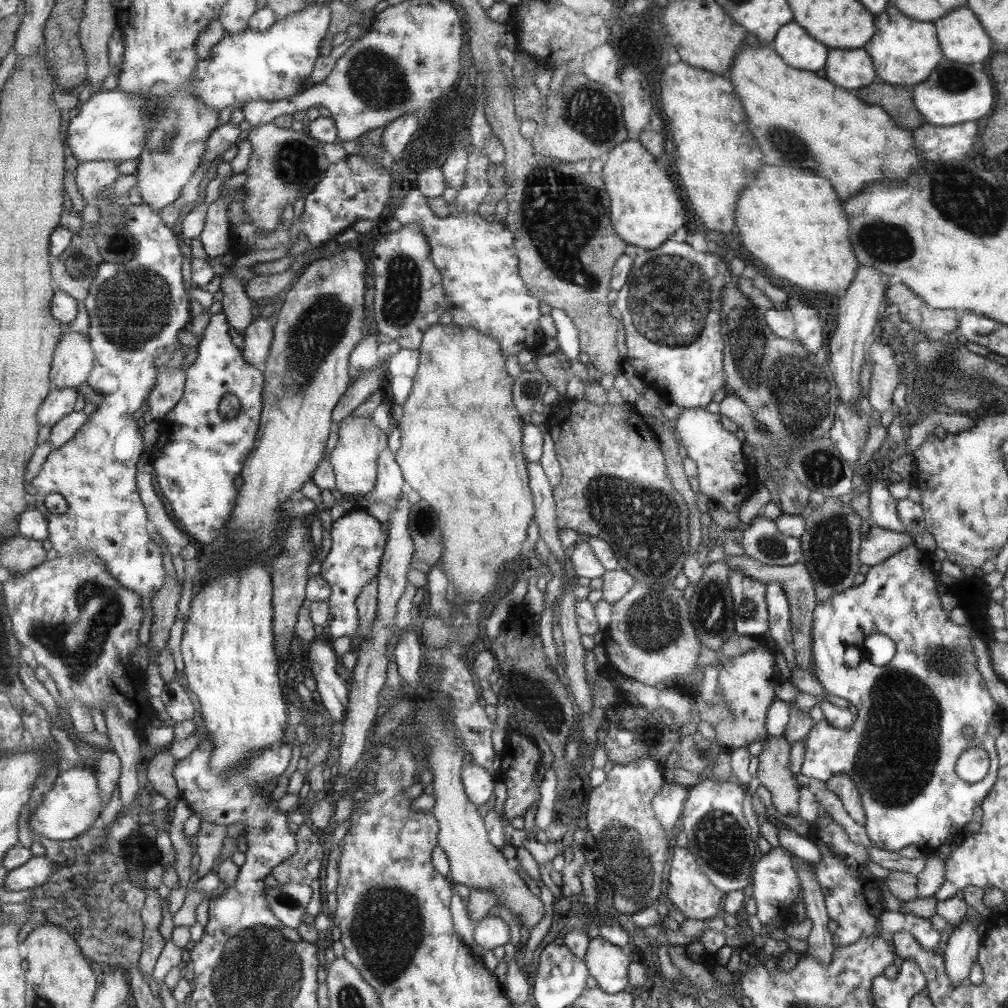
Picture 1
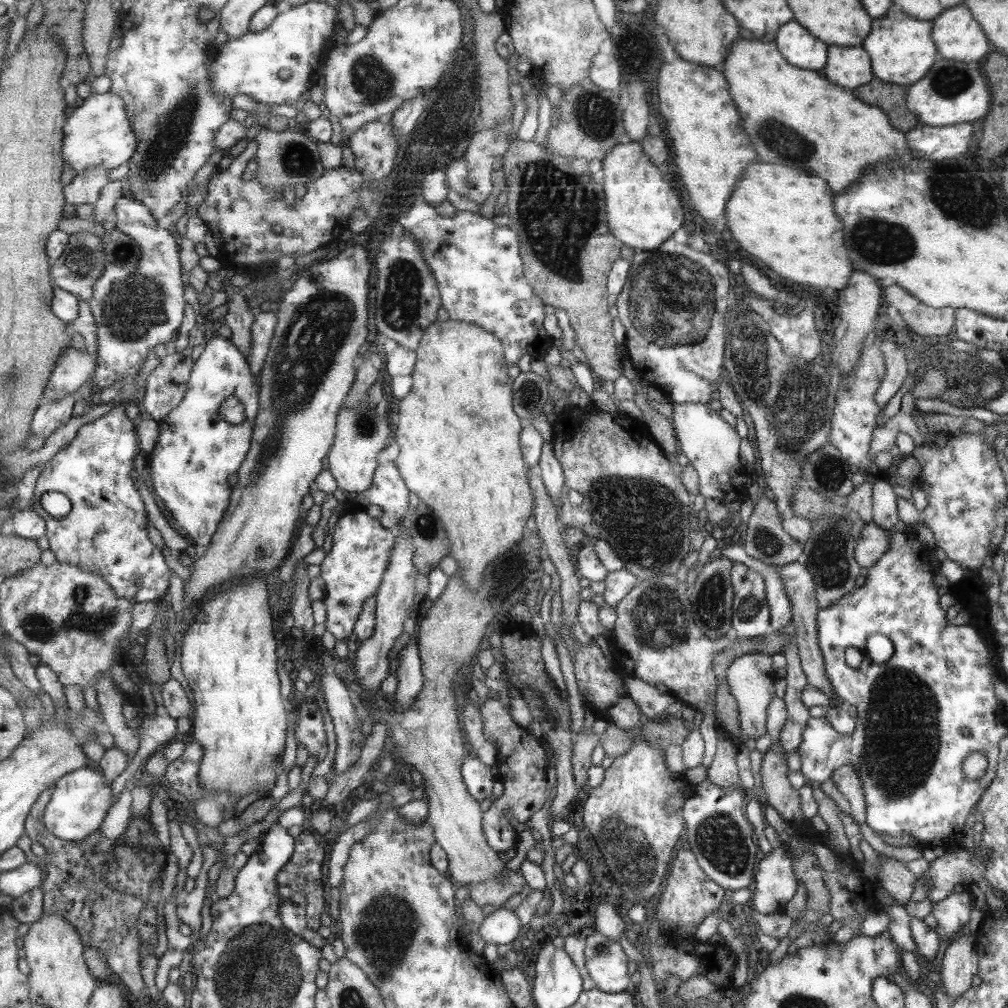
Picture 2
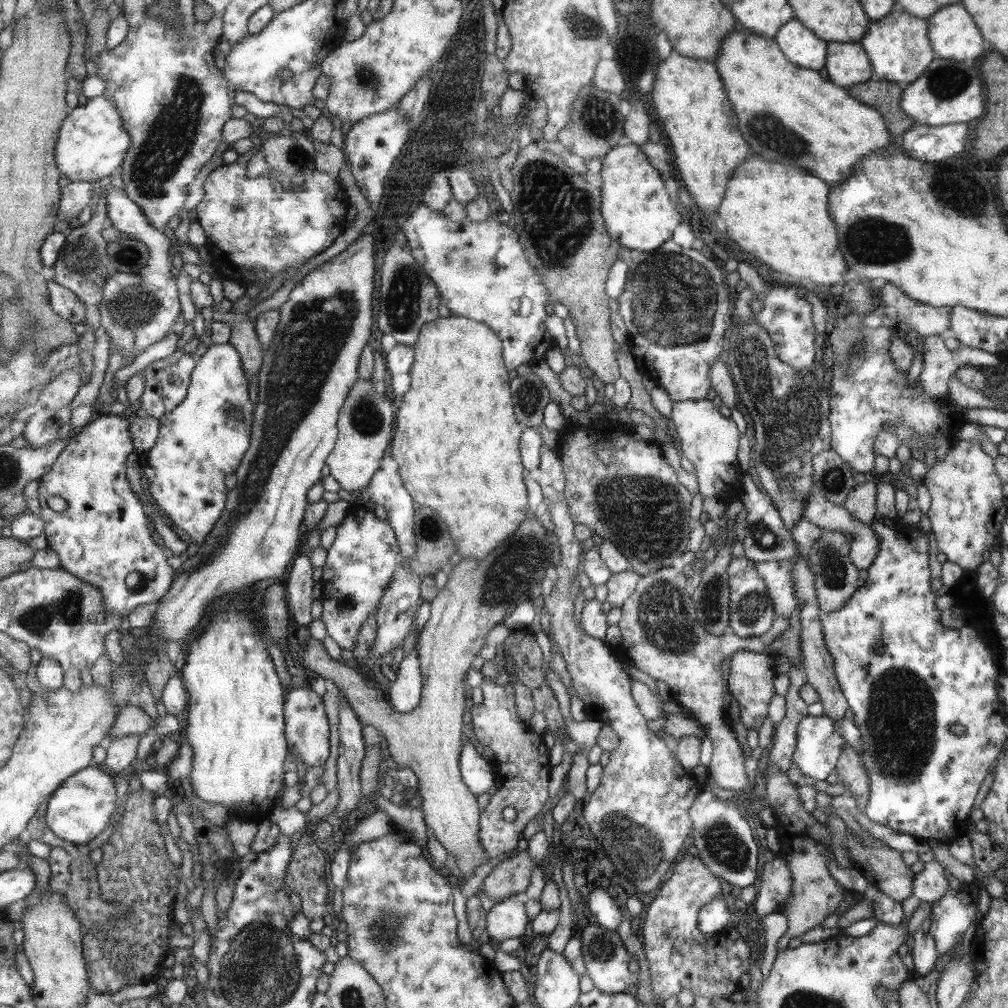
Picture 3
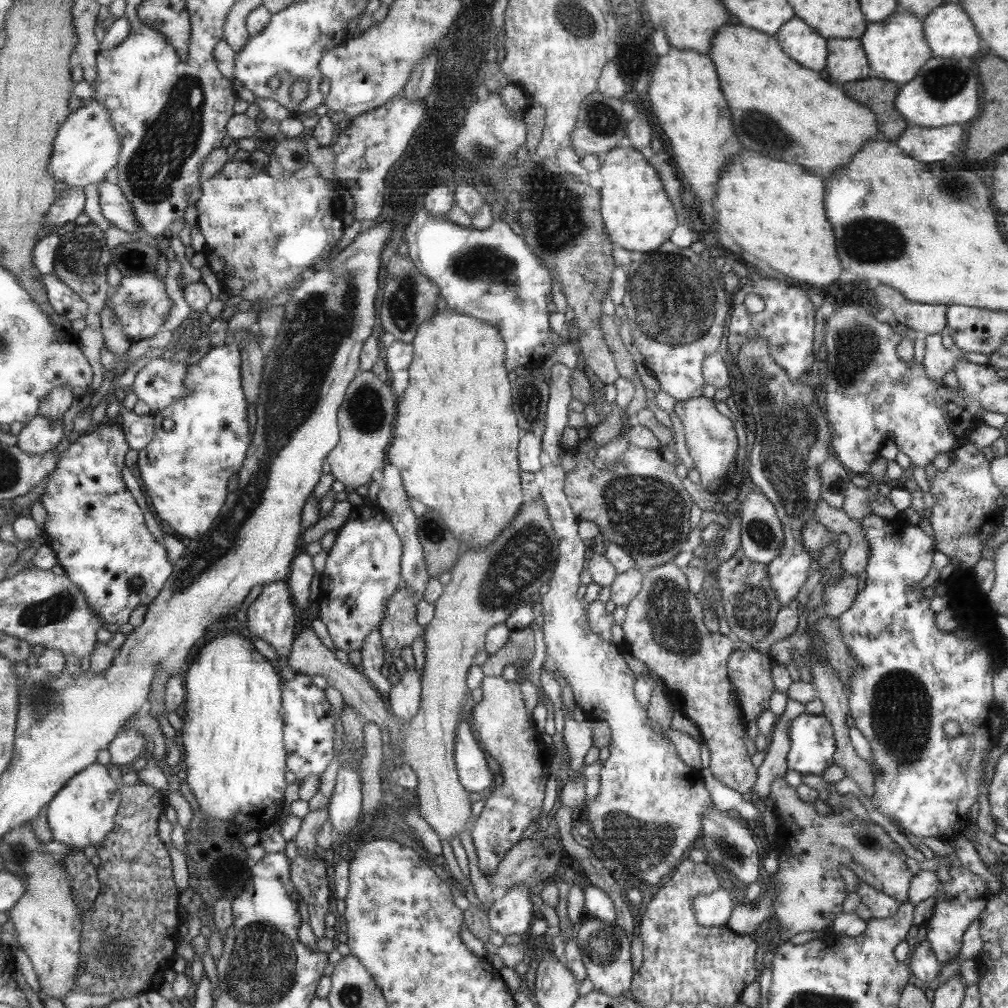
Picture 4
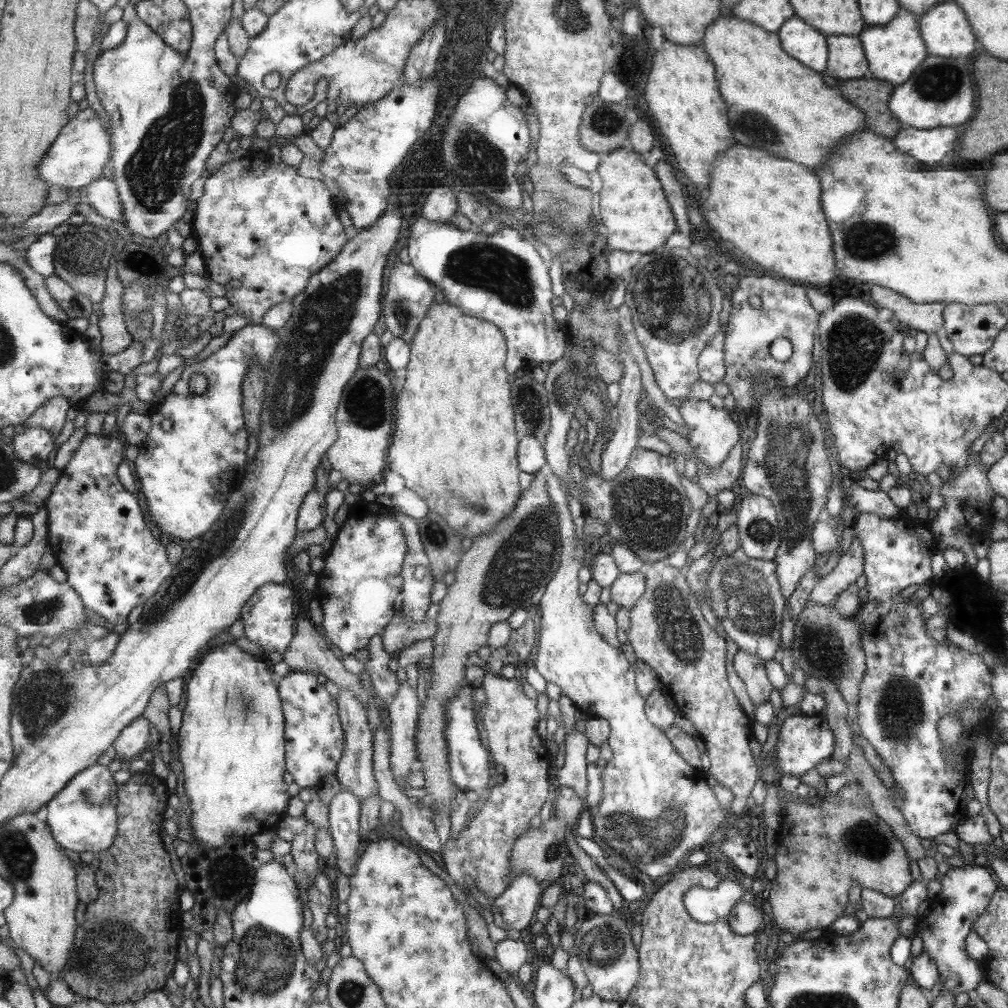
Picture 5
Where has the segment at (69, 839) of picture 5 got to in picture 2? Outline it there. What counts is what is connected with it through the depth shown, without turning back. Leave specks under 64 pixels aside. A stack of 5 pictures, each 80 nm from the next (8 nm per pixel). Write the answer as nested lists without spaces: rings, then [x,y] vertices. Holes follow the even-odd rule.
[[[95,765],[81,768],[57,781],[51,802],[46,808],[44,821],[55,836],[69,843],[85,840],[93,832],[99,832],[105,816],[113,806],[111,783],[99,772]]]

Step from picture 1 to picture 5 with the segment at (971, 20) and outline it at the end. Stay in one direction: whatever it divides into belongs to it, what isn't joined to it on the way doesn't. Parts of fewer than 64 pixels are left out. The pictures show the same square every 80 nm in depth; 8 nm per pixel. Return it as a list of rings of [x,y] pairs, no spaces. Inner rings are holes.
[[[943,2],[924,12],[918,21],[920,35],[925,40],[927,54],[957,58],[973,50],[975,38],[963,10],[953,2]]]

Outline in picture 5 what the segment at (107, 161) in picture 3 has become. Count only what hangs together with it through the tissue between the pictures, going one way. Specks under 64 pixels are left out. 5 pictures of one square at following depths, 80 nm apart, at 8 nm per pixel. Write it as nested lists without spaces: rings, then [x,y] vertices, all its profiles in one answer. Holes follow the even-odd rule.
[[[93,108],[82,109],[70,120],[61,131],[39,171],[41,179],[51,186],[65,187],[67,190],[84,191],[95,180],[103,179],[103,168],[107,161],[112,162],[113,142],[111,132],[105,130],[100,114]]]

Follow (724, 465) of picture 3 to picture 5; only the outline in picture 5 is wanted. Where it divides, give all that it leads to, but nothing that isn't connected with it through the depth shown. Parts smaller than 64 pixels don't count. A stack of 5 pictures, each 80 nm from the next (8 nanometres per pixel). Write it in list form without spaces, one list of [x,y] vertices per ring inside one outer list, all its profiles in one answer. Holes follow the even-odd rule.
[[[689,399],[678,408],[682,421],[689,433],[686,440],[692,448],[693,456],[703,461],[710,469],[721,464],[733,446],[740,442],[740,429],[732,413],[716,409],[708,401]]]

